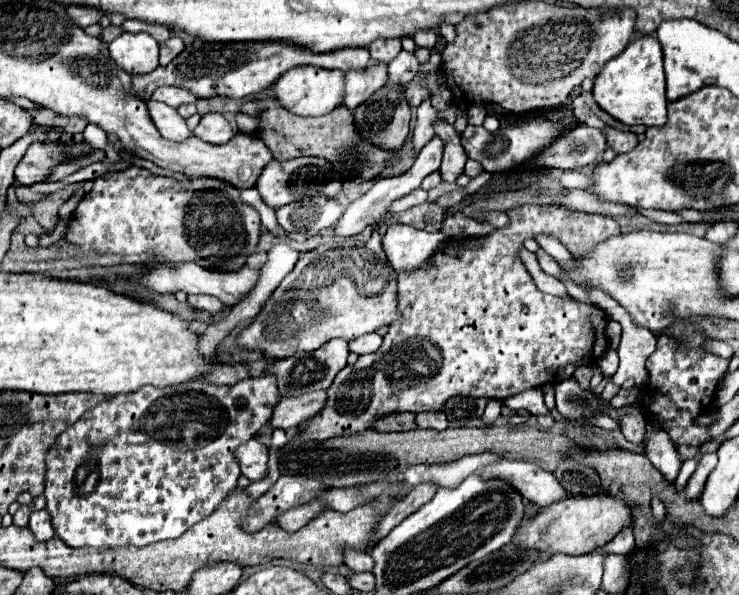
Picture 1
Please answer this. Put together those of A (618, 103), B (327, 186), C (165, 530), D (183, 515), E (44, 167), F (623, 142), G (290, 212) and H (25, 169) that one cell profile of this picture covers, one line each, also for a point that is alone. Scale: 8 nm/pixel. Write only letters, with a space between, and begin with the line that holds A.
A
B
C D
E H
F
G

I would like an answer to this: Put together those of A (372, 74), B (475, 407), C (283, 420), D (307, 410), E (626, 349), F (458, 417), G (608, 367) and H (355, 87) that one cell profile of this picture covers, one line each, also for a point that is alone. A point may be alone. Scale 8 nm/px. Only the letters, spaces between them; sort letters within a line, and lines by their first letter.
A H
B F
C D
E
G

